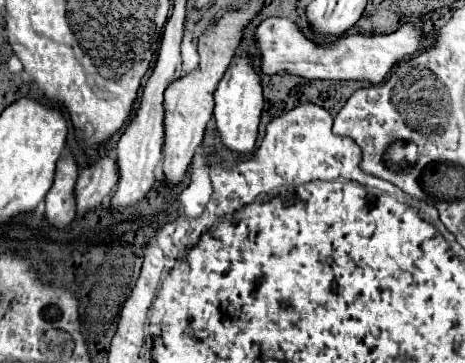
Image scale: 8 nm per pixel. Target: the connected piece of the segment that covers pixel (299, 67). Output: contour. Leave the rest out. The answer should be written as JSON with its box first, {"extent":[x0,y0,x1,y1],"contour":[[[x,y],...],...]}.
{"extent":[257,17,421,83],"contour":[[[271,17],[265,19],[257,27],[257,43],[261,49],[261,71],[263,73],[289,73],[299,75],[303,79],[355,79],[355,81],[369,81],[381,83],[391,67],[411,53],[417,51],[421,41],[421,33],[413,23],[407,23],[399,31],[391,35],[343,35],[329,43],[315,43],[307,39],[297,23],[285,17]]]}

